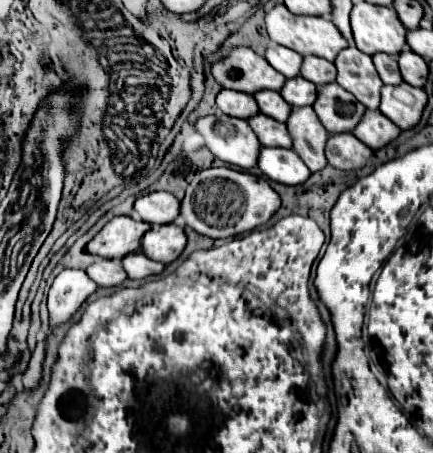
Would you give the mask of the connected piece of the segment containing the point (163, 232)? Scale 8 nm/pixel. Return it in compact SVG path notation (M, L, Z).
M175 223L167 225L151 225L151 229L143 235L139 251L145 253L149 259L159 263L171 263L179 257L187 243L183 227Z

